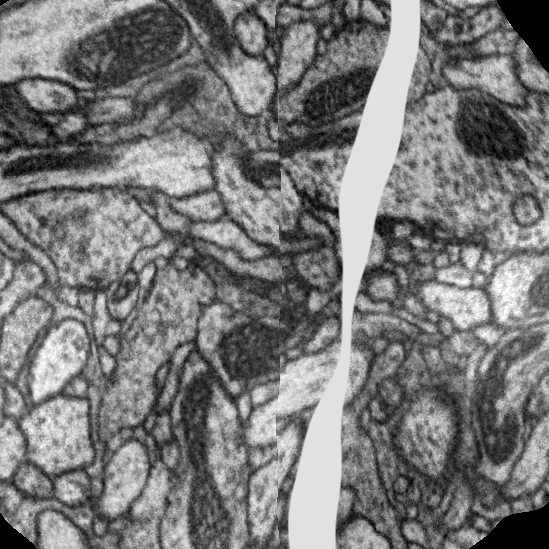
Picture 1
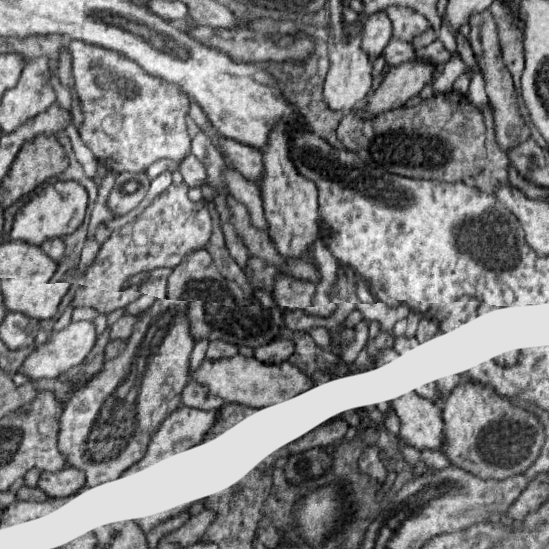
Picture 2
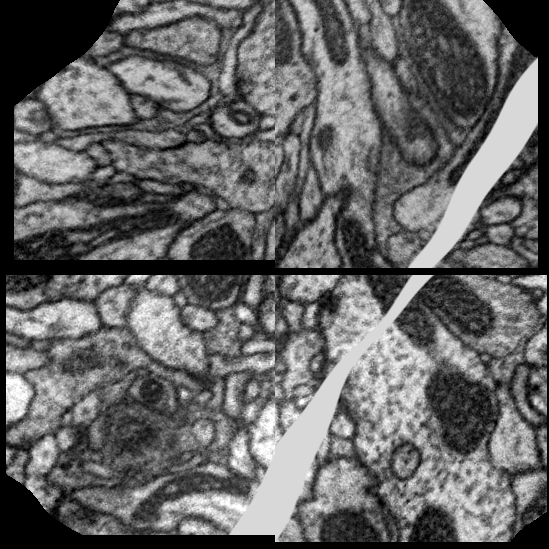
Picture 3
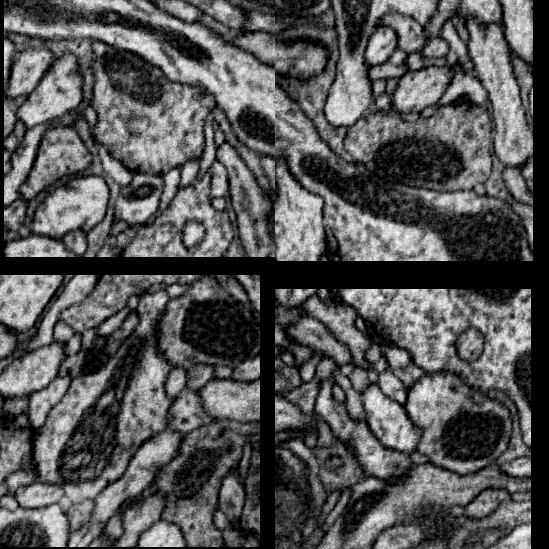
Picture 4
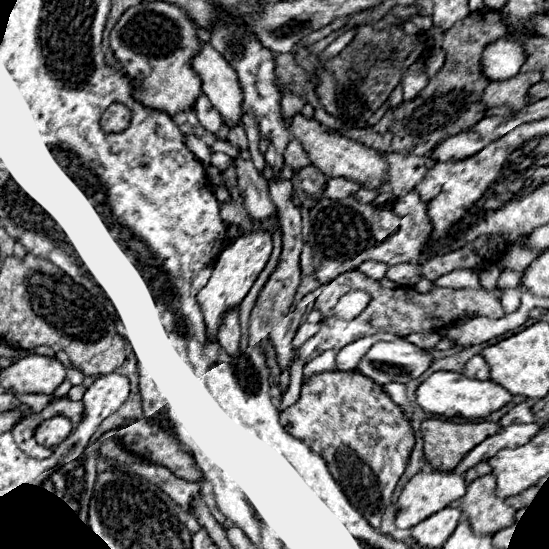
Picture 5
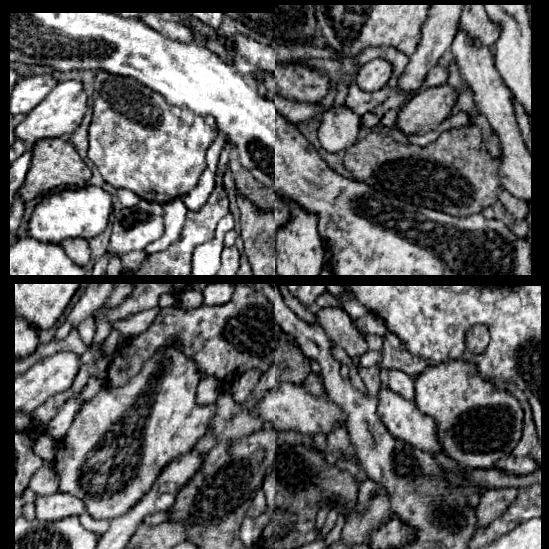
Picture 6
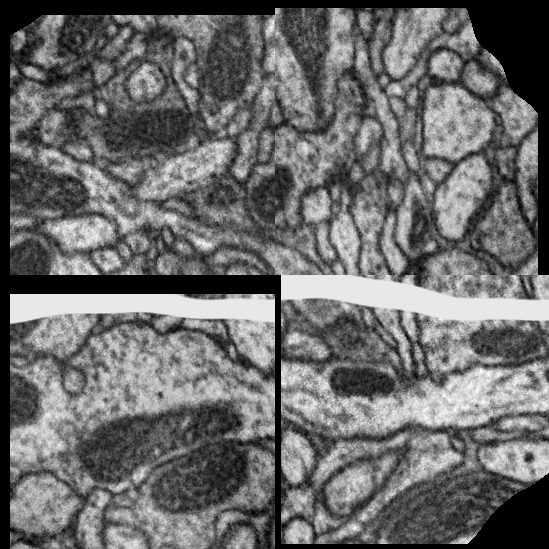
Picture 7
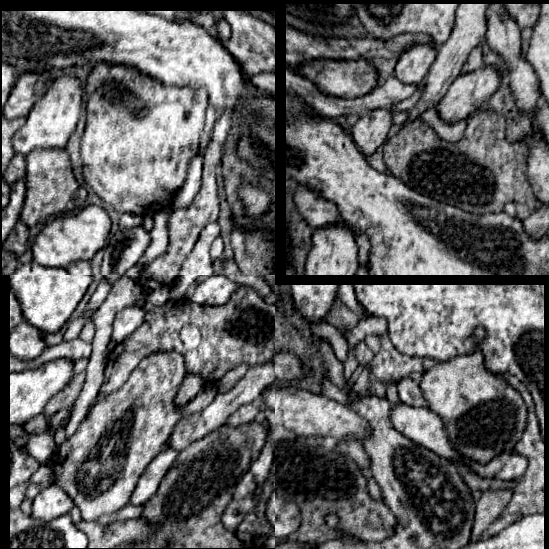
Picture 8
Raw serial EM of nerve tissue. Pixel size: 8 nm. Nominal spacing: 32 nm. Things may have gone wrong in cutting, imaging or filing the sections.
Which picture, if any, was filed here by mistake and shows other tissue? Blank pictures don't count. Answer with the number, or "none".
none

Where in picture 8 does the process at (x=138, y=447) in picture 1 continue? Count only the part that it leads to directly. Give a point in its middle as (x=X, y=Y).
(x=18, y=397)

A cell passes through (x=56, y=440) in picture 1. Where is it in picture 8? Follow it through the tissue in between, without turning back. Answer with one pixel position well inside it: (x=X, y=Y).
(x=50, y=286)

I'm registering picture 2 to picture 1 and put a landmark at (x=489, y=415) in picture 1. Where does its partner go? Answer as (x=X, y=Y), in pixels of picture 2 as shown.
(x=392, y=532)

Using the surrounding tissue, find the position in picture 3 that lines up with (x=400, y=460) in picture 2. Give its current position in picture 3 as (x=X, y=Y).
(x=229, y=444)

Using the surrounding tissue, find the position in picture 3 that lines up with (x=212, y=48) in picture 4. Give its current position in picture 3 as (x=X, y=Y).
(x=350, y=51)

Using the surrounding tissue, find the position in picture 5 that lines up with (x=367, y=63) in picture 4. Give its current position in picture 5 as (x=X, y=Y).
(x=72, y=421)

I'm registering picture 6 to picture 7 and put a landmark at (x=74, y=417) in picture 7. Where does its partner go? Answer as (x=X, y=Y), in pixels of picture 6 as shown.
(x=498, y=311)

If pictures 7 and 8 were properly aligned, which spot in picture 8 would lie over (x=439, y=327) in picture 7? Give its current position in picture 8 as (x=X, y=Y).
(x=170, y=158)

